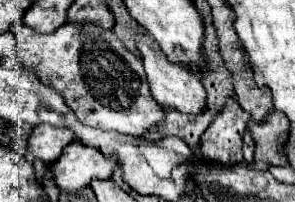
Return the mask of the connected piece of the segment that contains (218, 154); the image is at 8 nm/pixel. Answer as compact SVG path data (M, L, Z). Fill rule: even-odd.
M218 112L202 134L202 158L232 164L242 162L242 136L248 128L248 112Z

